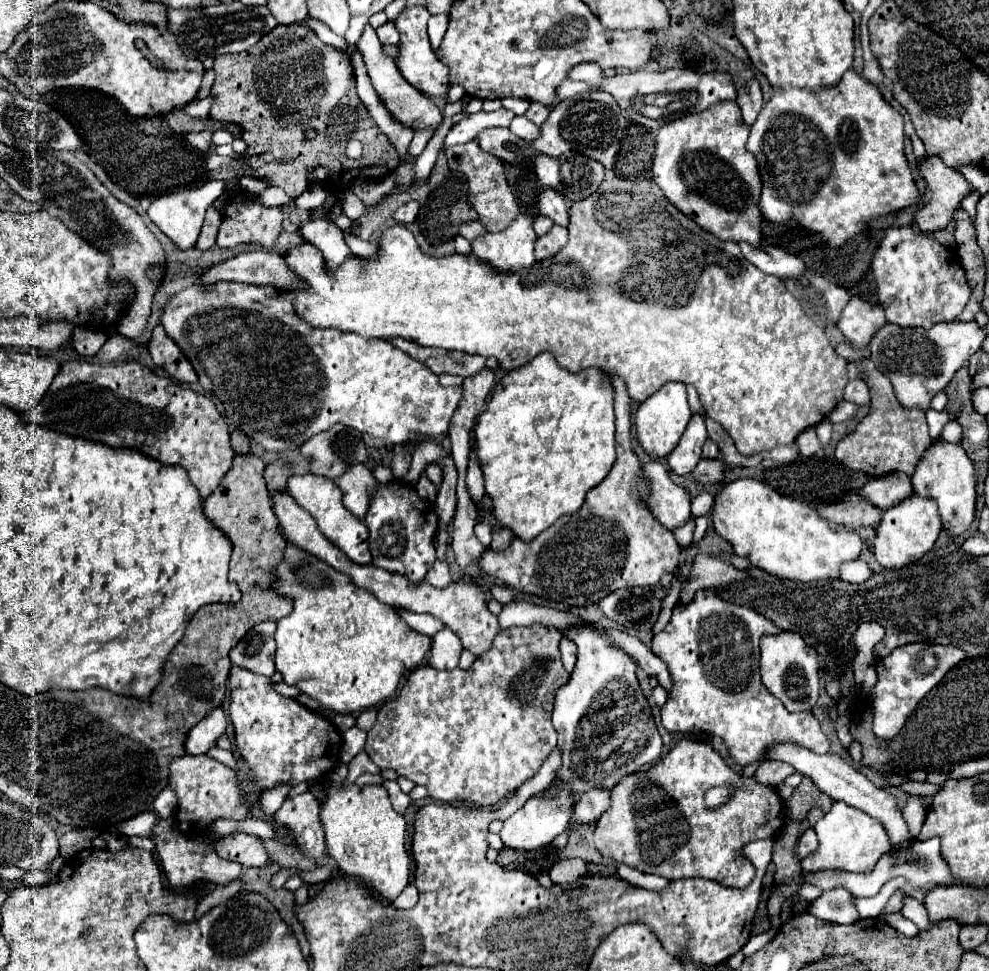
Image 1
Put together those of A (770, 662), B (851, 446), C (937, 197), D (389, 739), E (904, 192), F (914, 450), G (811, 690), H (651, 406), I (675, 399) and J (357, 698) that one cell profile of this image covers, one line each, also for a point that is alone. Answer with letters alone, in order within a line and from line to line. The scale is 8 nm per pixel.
A G
B F
C
D
E
H I
J

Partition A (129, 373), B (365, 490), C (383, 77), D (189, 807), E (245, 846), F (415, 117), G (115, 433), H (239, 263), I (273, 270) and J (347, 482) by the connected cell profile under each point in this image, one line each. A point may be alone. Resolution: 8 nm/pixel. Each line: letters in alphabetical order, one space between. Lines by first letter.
A G
B J
C F
D
E
H I

